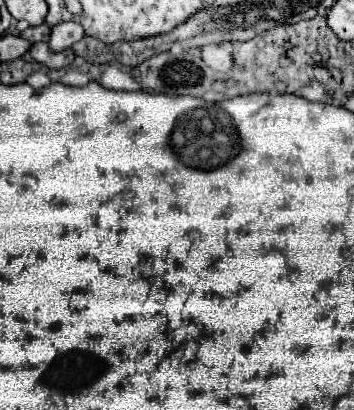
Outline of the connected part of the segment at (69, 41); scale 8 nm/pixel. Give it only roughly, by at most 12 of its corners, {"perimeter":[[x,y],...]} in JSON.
{"perimeter":[[76,22],[56,24],[50,32],[50,50],[70,48],[84,38]]}

